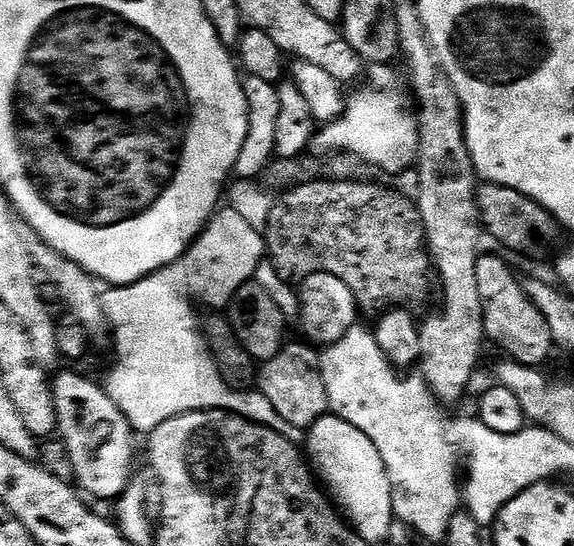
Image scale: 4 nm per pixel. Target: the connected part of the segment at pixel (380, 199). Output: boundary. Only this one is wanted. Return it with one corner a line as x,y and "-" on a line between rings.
303,181
298,184
303,186
295,185
290,188
295,190
288,191
282,199
279,197
275,201
266,221
264,241
268,260
276,268
280,280
294,284
310,274
328,272
348,284
363,315
377,315
391,308
414,308
417,302
424,301
430,294
432,263
417,205
411,199
409,202
404,195
374,182
329,181

